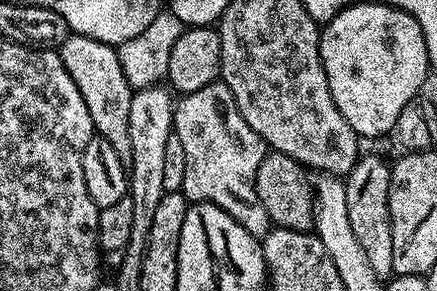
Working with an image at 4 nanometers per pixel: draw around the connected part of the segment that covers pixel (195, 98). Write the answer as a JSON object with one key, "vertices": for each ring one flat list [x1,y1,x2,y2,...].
{"vertices":[[215,81,188,94,181,94,175,100,172,113,174,138,182,141,182,153,186,153,186,177,182,194,189,204,213,203,218,205,246,233,263,240,274,224,270,213,256,192,258,165,262,165,266,144,238,113,234,105,234,93,222,81]]}

